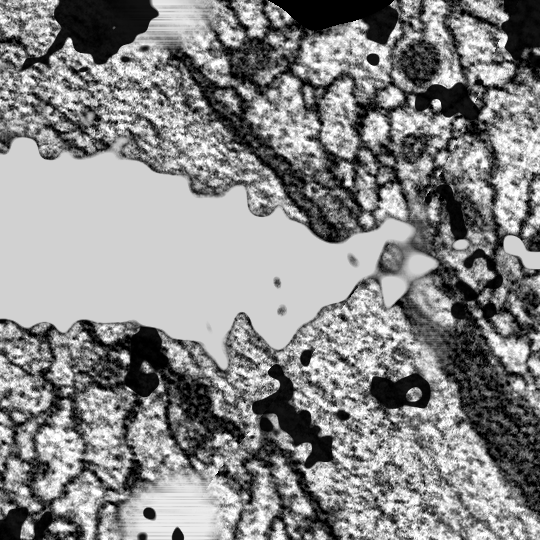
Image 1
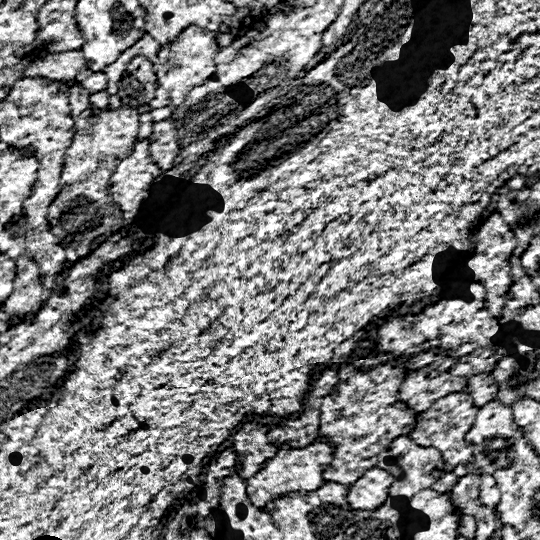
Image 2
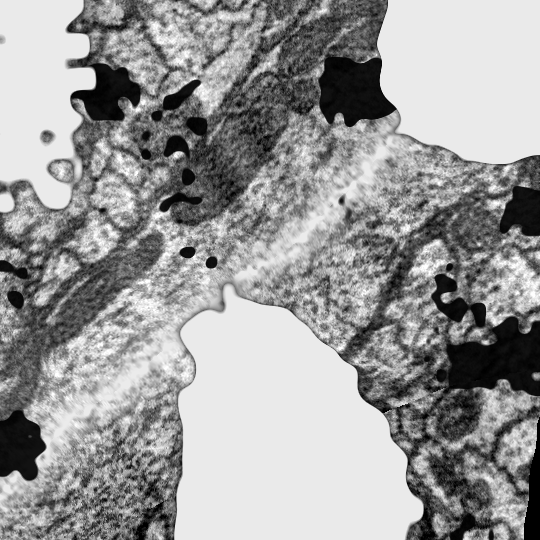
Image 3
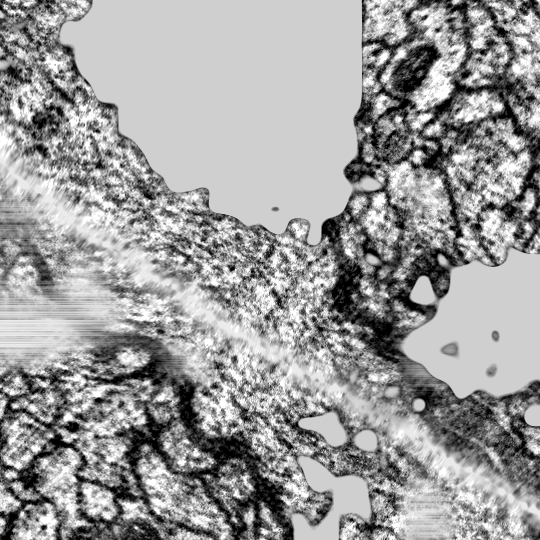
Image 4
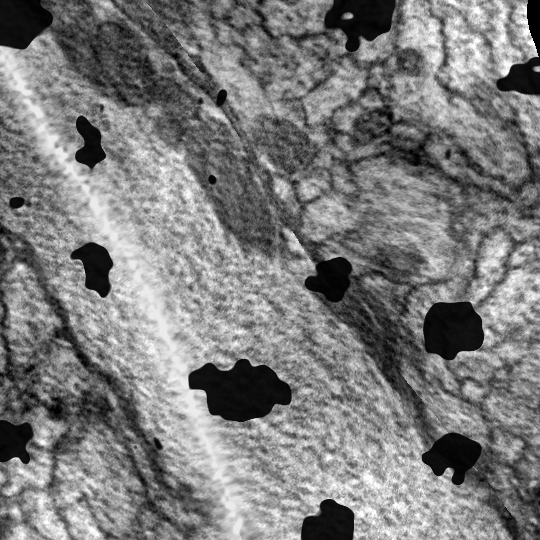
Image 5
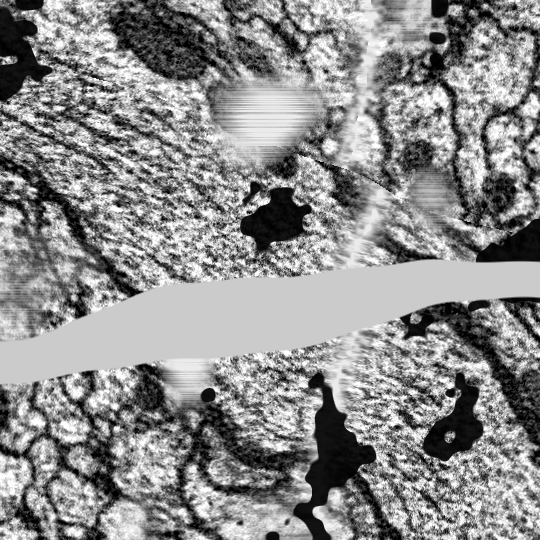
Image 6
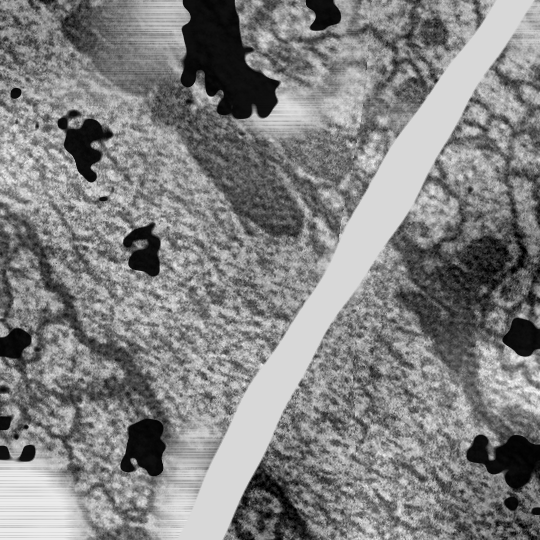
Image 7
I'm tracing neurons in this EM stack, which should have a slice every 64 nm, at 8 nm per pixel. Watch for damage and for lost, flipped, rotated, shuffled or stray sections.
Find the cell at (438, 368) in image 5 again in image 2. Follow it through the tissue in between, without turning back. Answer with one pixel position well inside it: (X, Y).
(23, 300)

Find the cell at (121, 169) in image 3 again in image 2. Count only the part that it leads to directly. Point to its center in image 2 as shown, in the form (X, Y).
(164, 148)

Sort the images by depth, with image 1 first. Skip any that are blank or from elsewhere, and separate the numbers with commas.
1, 6, 4, 2, 7, 5, 3

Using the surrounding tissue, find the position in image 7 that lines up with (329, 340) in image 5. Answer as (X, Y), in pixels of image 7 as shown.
(377, 325)

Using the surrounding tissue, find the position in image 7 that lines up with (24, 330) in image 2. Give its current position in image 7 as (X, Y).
(515, 367)

